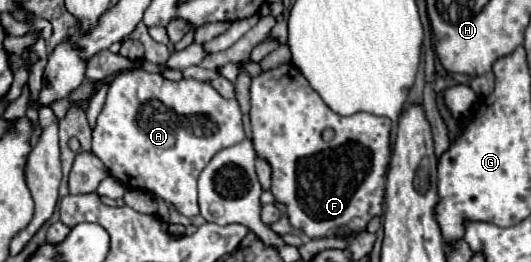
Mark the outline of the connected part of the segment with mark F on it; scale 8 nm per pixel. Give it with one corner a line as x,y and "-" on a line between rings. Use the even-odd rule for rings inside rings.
292,62
280,64
278,68
254,76
250,96
254,150
272,166
272,194
278,202
284,202
288,206
286,216
290,218
290,224
302,230
308,238
366,230
366,224
376,214
382,214
386,166
390,160
392,120
368,112
356,112
352,116
340,116
332,112
-
326,128
334,130
334,138
330,142
322,140
322,132

